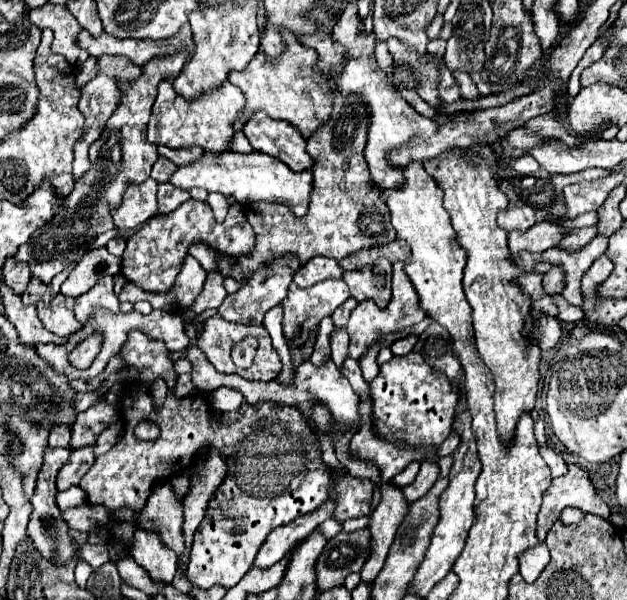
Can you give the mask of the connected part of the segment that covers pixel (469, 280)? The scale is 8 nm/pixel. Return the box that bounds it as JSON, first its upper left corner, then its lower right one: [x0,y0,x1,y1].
[424,144,540,442]

